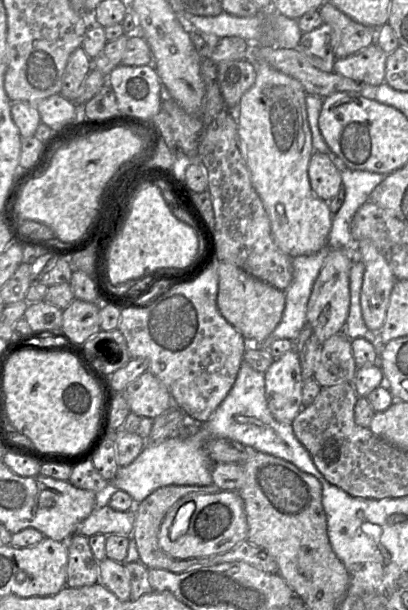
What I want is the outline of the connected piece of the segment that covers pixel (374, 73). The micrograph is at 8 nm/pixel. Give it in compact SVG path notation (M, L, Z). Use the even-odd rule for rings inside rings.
M376 43L344 58L337 58L333 71L360 84L379 86L385 81L388 54Z

